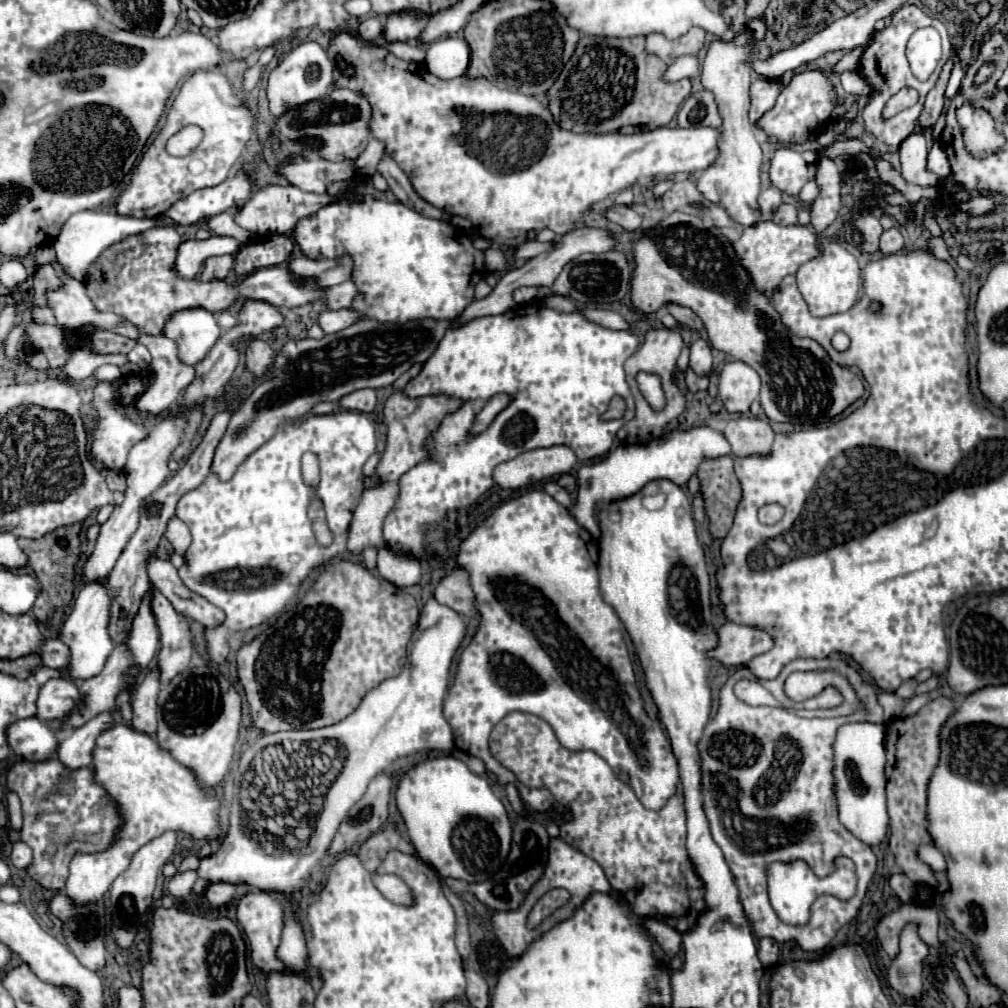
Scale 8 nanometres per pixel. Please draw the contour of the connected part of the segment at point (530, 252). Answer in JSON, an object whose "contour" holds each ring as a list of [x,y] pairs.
{"contour":[[[526,241],[526,243],[522,243],[522,245],[518,247],[516,257],[520,257],[520,259],[532,259],[532,257],[536,257],[536,255],[540,255],[540,253],[544,253],[544,251],[548,251],[548,249],[552,249],[552,247],[554,247],[554,241],[548,241],[548,243]]]}

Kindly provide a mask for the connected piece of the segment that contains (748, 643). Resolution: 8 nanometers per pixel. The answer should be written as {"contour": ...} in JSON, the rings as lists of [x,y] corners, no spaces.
{"contour":[[[724,623],[716,635],[718,645],[706,651],[706,655],[724,667],[744,667],[752,657],[772,649],[770,635],[754,627]]]}

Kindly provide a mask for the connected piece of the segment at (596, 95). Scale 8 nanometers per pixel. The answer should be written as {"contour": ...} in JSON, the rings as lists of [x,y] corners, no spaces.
{"contour":[[[584,35],[580,39],[572,59],[564,65],[562,75],[548,89],[550,111],[564,129],[576,131],[576,133],[608,133],[608,131],[640,133],[640,131],[664,127],[674,119],[674,115],[678,113],[678,109],[690,95],[690,81],[682,79],[678,83],[664,83],[662,81],[664,69],[666,69],[664,61],[660,61],[656,55],[648,55],[644,51],[644,37],[616,39],[616,37]]]}

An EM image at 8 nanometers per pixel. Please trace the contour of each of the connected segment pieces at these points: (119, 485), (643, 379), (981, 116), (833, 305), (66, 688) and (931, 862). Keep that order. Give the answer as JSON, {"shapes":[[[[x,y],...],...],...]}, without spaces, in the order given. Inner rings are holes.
{"shapes":[[[[108,471],[106,483],[108,483],[108,489],[110,489],[110,491],[114,491],[114,493],[124,493],[126,479],[124,479],[124,473],[122,473],[122,471]]],[[[640,371],[640,375],[636,375],[636,381],[638,381],[638,387],[640,387],[644,399],[650,403],[650,407],[654,411],[662,411],[666,407],[666,397],[664,397],[660,377],[646,373],[646,371]]],[[[964,105],[962,109],[956,111],[956,115],[958,115],[958,123],[964,131],[966,147],[974,157],[982,157],[982,155],[1000,151],[1000,147],[1004,145],[1004,139],[996,133],[992,117],[984,109]]],[[[824,241],[824,253],[820,257],[800,265],[796,279],[798,279],[798,289],[804,295],[810,313],[816,317],[844,313],[858,299],[858,291],[860,291],[858,259],[852,253],[848,253],[840,243],[834,243],[834,241]]],[[[66,677],[48,679],[48,683],[44,683],[40,687],[40,693],[38,693],[38,713],[36,713],[36,717],[40,721],[62,719],[78,703],[80,703],[78,687],[70,679],[66,679]]],[[[924,845],[924,847],[920,847],[920,851],[916,851],[916,855],[918,855],[918,859],[928,864],[934,871],[946,871],[944,855],[936,847]]]]}

